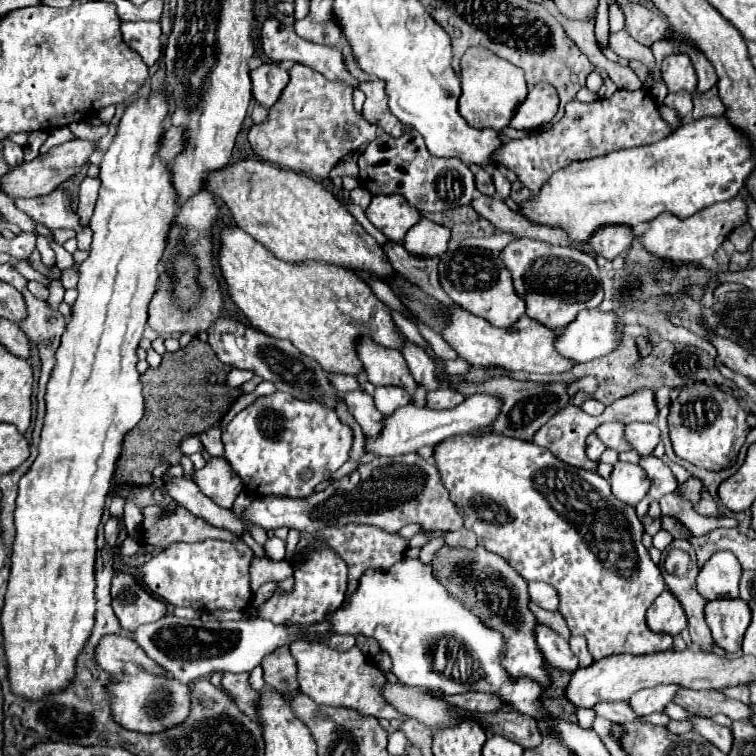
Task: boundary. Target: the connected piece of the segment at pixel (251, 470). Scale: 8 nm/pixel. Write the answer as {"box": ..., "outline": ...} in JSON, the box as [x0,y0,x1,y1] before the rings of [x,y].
{"box":[222,391,352,497],"outline":[[[276,391],[258,397],[234,415],[222,433],[222,443],[224,459],[250,493],[308,497],[318,483],[328,481],[348,461],[352,431],[332,409]]]}

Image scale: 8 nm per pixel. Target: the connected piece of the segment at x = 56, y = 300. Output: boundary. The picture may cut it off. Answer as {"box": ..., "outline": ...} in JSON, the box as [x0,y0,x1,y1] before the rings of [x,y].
{"box":[48,279,64,309],"outline":[[[54,279],[52,283],[50,283],[50,297],[48,297],[48,303],[50,303],[50,307],[52,309],[58,309],[58,305],[60,305],[60,301],[62,301],[62,297],[64,297],[64,287],[62,287],[62,281],[60,279]]]}

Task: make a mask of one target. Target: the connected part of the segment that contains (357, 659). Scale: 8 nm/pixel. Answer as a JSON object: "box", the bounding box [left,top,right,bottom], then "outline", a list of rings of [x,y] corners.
{"box":[288,641,406,719],"outline":[[[294,641],[288,647],[298,665],[300,693],[308,695],[312,701],[320,705],[346,705],[372,717],[382,715],[384,719],[406,719],[390,703],[384,701],[378,687],[386,681],[386,677],[382,675],[374,659],[366,657],[358,647],[352,647],[344,653],[330,649],[326,643]]]}

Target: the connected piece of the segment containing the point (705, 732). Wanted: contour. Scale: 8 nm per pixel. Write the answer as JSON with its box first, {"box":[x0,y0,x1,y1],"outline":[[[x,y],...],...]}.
{"box":[690,717,732,753],"outline":[[[690,717],[690,721],[694,723],[694,731],[700,733],[704,739],[708,739],[712,745],[716,745],[722,753],[730,753],[732,749],[732,729],[730,727],[720,727],[716,723],[712,723],[712,719],[702,719],[702,717]]]}

